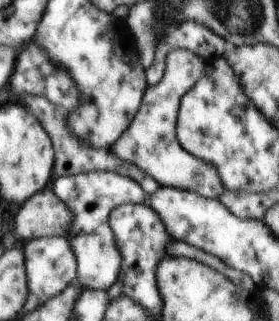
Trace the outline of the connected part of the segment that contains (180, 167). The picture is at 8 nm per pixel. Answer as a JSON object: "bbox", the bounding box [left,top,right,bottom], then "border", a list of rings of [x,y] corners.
{"bbox":[110,49,224,199],"border":[[[173,49],[164,58],[164,71],[158,83],[146,89],[146,97],[132,118],[130,125],[110,146],[111,152],[124,163],[138,166],[153,177],[160,186],[172,186],[186,191],[197,192],[206,199],[219,199],[224,188],[218,179],[217,170],[209,163],[196,159],[177,140],[178,99],[204,75],[207,62],[188,49]]]}

